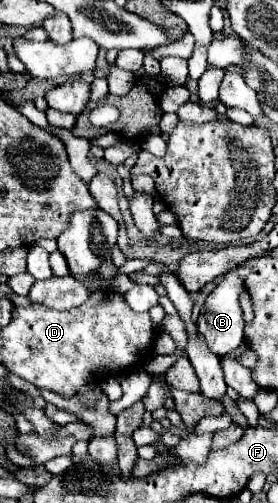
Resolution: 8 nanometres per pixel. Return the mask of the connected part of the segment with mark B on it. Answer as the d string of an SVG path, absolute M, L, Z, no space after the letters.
M227 273L203 303L201 315L197 319L197 327L207 341L207 347L217 355L225 355L237 349L243 341L243 311L239 305L239 295L243 293L243 289L245 289L243 279L237 277L235 273Z

